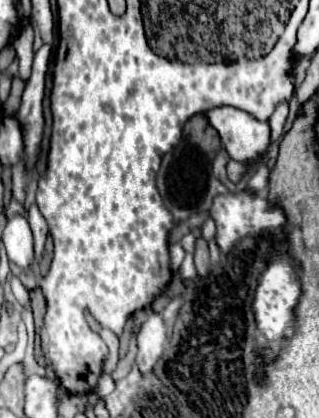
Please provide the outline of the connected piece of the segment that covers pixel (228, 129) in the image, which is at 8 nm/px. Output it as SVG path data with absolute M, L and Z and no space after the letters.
M218 106L206 112L210 126L220 134L230 158L248 162L264 154L270 146L270 126L260 122L244 110L232 106Z

